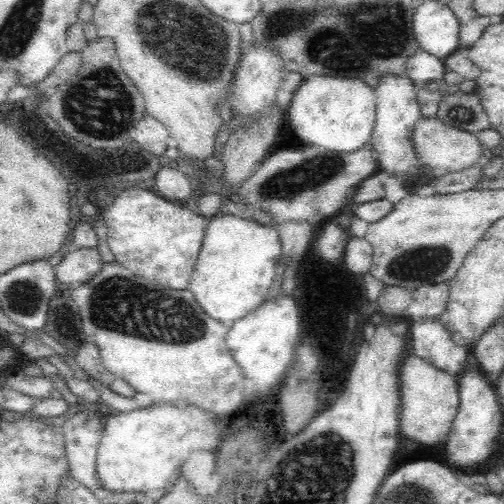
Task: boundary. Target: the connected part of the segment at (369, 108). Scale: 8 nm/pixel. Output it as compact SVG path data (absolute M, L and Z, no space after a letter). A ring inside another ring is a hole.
M334 76L304 77L285 107L291 129L305 145L324 147L334 152L356 152L372 137L376 116L376 94L374 89L362 82Z

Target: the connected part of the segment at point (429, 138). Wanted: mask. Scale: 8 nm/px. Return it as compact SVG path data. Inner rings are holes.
M422 116L418 120L413 129L412 144L417 158L430 172L460 172L460 170L470 168L472 164L483 159L482 144L480 144L476 134L446 125L436 118L424 118Z

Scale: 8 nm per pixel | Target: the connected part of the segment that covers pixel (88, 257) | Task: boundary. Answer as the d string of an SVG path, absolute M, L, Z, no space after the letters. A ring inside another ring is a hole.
M94 248L67 249L64 258L55 266L58 283L79 285L101 271L103 260Z

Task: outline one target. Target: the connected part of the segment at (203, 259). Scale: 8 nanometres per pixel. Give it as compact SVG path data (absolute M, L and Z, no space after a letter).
M229 212L217 213L213 217L207 218L202 246L187 289L196 296L198 304L204 308L204 312L208 316L212 316L220 322L232 324L234 320L246 316L248 312L256 310L256 307L265 302L276 274L274 270L276 270L280 258L281 244L276 228L234 216Z

